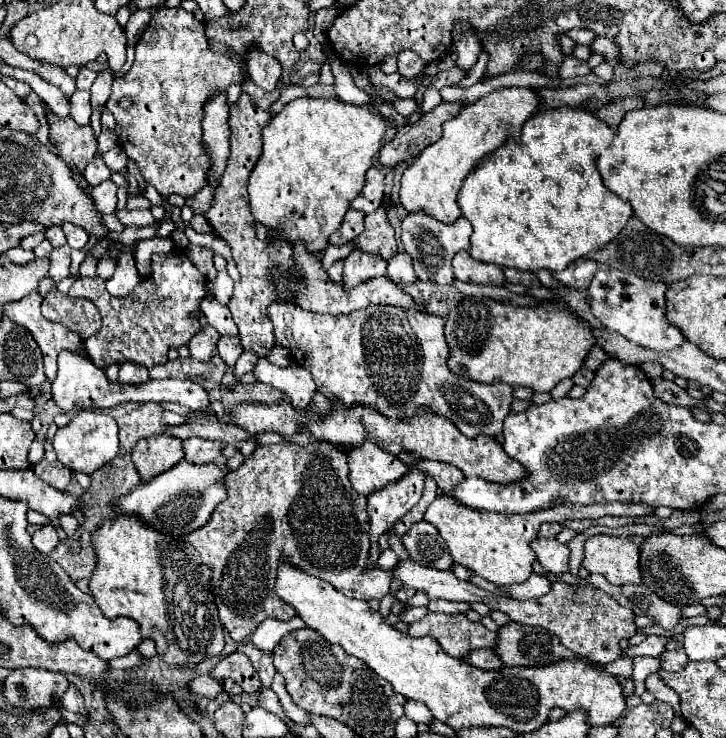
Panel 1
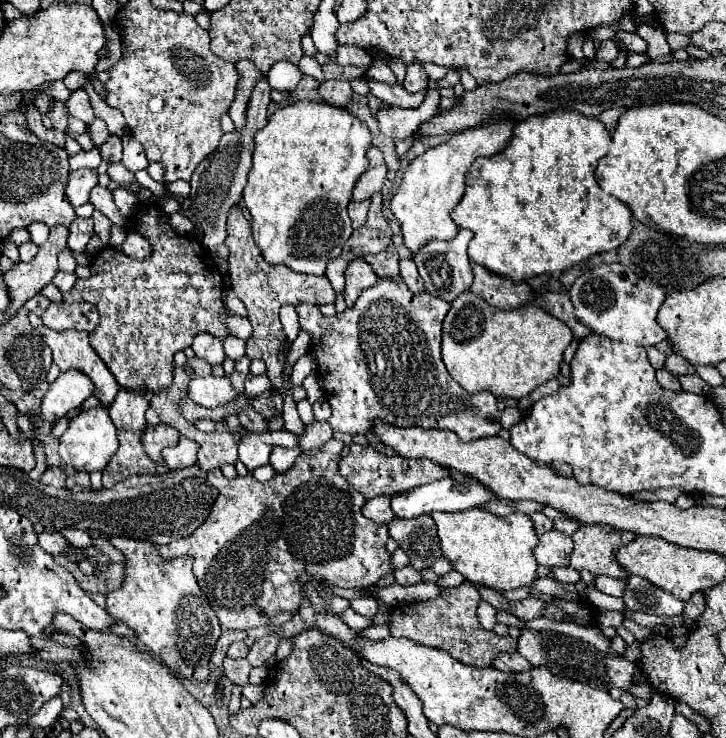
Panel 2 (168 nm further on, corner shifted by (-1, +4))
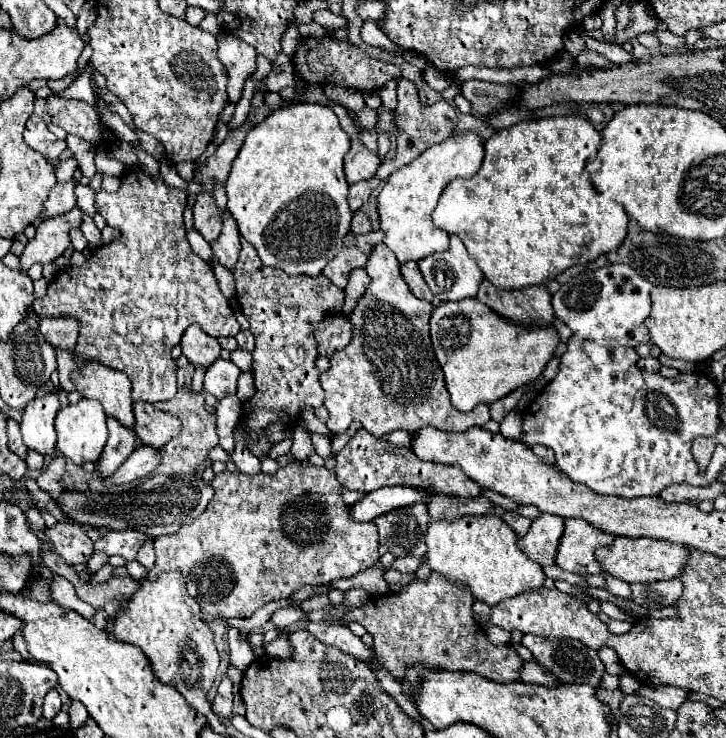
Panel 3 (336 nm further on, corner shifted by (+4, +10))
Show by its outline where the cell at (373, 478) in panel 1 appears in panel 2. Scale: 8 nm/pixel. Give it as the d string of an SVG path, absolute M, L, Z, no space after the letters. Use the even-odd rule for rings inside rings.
M352 445L350 455L340 459L338 463L338 471L340 475L358 491L362 493L366 499L378 497L378 495L394 495L400 491L408 491L412 487L436 481L436 479L444 479L450 477L450 469L448 467L440 467L428 459L404 459L400 455L384 455L380 451L376 451L374 447L364 447L364 445Z

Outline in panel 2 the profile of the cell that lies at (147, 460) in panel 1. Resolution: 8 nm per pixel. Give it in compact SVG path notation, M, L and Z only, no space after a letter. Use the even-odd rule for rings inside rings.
M166 423L148 425L142 435L142 447L150 459L160 461L160 451L164 447L174 447L178 443L178 437L180 433L172 425Z

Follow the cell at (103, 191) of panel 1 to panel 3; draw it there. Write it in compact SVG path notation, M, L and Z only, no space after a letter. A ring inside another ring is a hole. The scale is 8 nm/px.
M77 185L75 195L77 195L77 207L93 217L97 213L97 209L95 209L95 191L89 185Z

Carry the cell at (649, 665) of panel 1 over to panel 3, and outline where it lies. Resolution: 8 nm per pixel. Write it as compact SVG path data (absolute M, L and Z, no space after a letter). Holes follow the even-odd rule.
M641 685L637 691L637 695L643 695L647 699L651 699L661 705L661 707L669 707L669 709L679 709L679 705L687 699L687 691L679 689L675 686L647 686Z

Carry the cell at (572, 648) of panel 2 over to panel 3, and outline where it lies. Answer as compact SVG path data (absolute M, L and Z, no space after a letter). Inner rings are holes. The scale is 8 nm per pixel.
M523 635L521 641L537 659L537 663L541 663L543 667L547 667L561 683L587 683L595 689L601 689L601 679L605 675L605 665L599 659L595 649L587 649L587 645L583 645L581 641L571 641L571 639L559 639L559 637L535 637L535 635Z

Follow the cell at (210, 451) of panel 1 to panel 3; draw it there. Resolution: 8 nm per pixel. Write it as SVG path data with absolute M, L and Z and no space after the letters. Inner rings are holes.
M141 445L137 447L131 457L117 469L115 475L107 477L105 483L107 485L121 485L121 483L131 483L131 481L137 481L137 479L143 479L147 477L157 465L161 463L161 449L155 449L155 447L149 447L149 445Z

